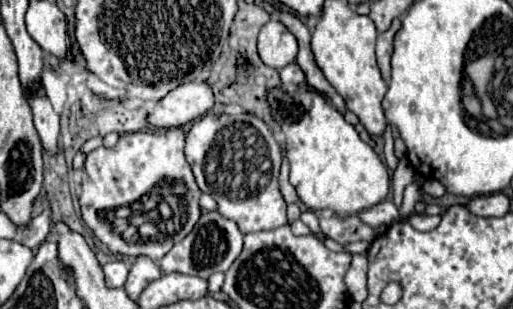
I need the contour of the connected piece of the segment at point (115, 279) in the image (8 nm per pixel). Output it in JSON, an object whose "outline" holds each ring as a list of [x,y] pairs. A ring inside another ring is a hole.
{"outline":[[[113,260],[109,264],[103,266],[103,274],[105,274],[105,284],[109,288],[121,288],[127,280],[127,272],[129,272],[129,266],[121,260]]]}

